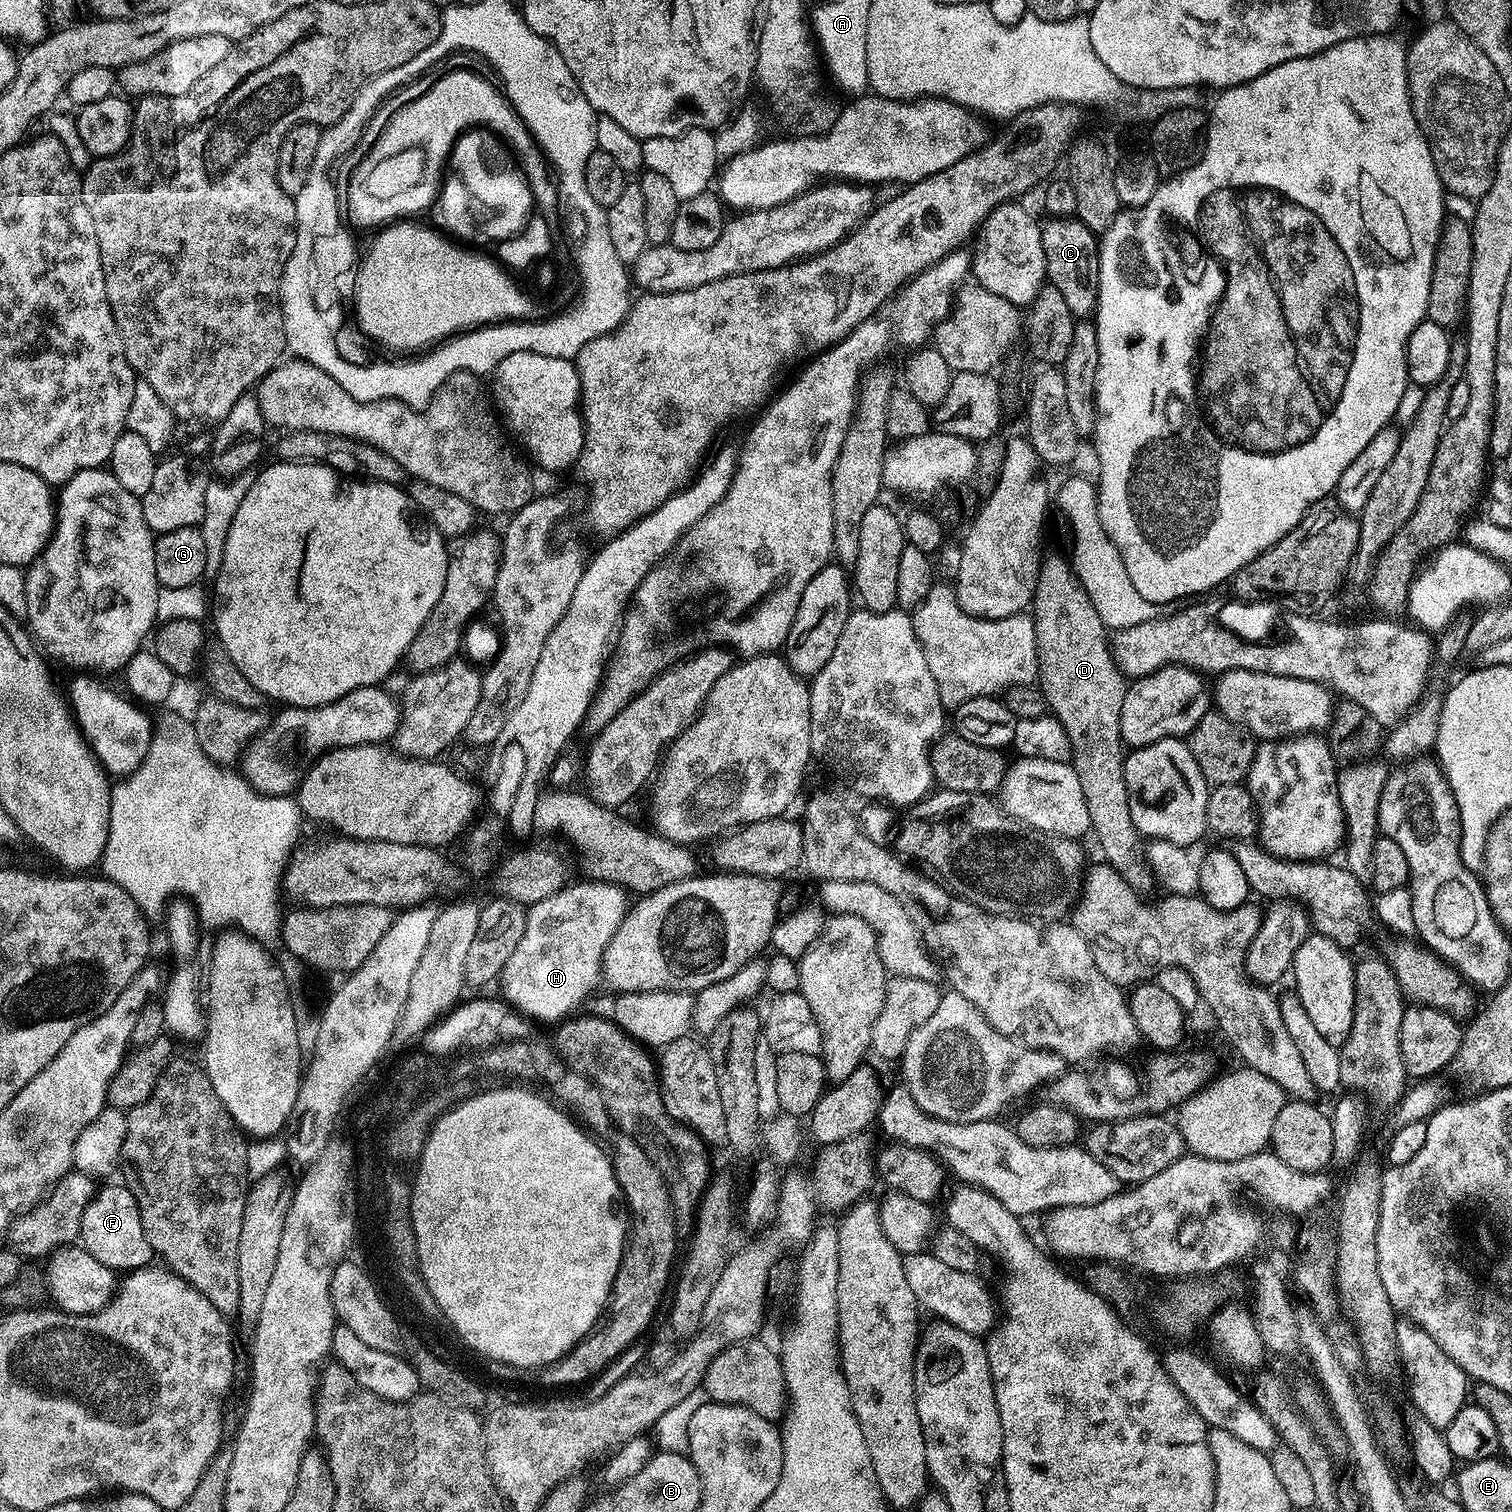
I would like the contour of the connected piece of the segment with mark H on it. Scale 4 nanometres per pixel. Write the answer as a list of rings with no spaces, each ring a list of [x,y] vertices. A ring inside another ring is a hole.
[[[569,883],[558,894],[550,894],[550,898],[528,908],[522,942],[504,967],[503,999],[533,1021],[560,1022],[571,1017],[600,980],[602,984],[604,951],[624,921],[630,896],[618,884],[587,883]]]

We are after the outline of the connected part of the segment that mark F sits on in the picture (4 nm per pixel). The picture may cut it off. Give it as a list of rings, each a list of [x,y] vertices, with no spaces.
[[[123,1183],[108,1184],[99,1189],[82,1214],[79,1243],[102,1266],[124,1274],[129,1270],[147,1268],[153,1263],[154,1253],[146,1242],[146,1230],[142,1230],[142,1214],[134,1194]]]

